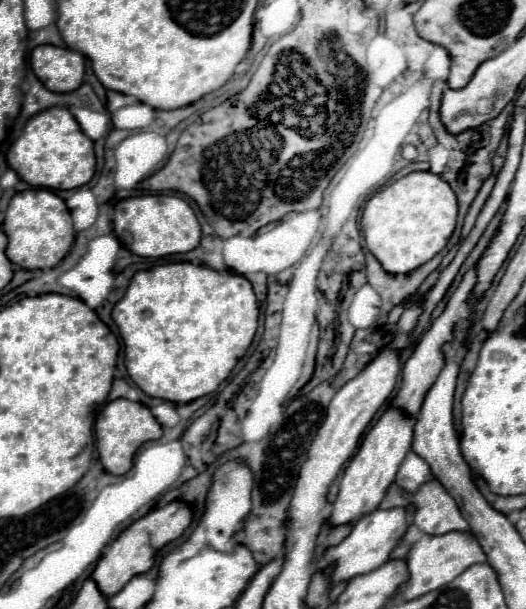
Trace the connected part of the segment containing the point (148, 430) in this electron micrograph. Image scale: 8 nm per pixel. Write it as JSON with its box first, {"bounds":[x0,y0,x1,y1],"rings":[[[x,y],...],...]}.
{"bounds":[96,399,162,475],"rings":[[[116,399],[106,403],[96,419],[96,447],[100,453],[100,463],[112,475],[124,475],[132,467],[132,459],[136,449],[142,443],[156,441],[162,437],[162,425],[154,419],[150,409],[142,403],[134,403],[128,399]]]}

